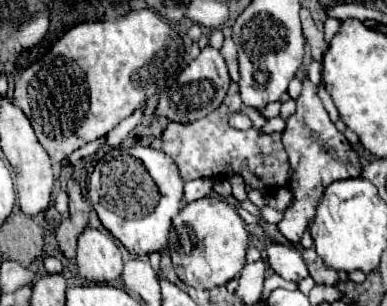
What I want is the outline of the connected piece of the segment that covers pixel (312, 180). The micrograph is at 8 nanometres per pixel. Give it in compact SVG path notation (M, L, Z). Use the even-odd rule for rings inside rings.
M308 76L302 80L302 84L304 88L302 88L300 98L296 100L298 108L286 120L286 128L282 132L282 144L288 154L288 164L290 164L288 190L294 194L294 202L286 208L284 218L278 224L278 228L292 244L300 242L302 234L308 230L310 222L314 220L324 188L336 180L360 178L364 170L358 148L352 146L346 140L346 136L336 128L336 124L330 120L326 108L322 106L316 94L316 86L310 82Z

